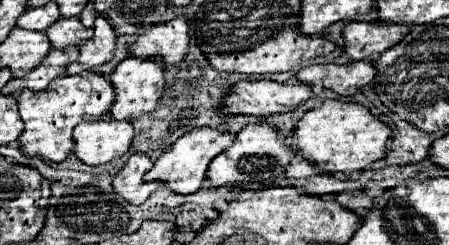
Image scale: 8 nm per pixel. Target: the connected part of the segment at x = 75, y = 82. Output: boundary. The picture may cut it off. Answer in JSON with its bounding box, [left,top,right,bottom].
[16,72,114,162]

